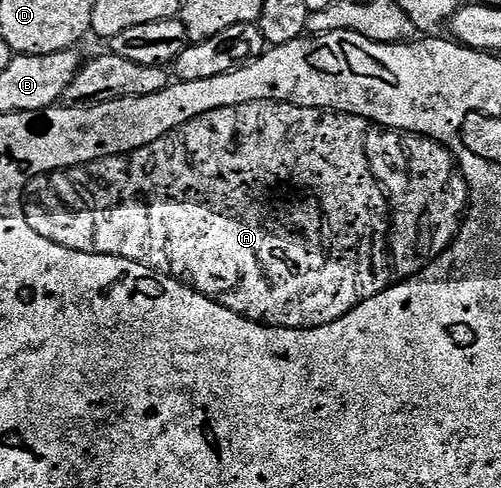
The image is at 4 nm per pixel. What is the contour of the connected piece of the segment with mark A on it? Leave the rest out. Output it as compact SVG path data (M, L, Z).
M276 99L213 109L193 117L193 121L185 121L185 125L173 128L136 151L107 155L91 163L78 163L75 167L62 167L59 171L40 175L25 192L25 214L35 224L35 230L49 241L90 255L138 259L148 267L182 279L205 297L225 305L225 309L233 309L233 313L249 321L262 327L281 329L306 329L335 323L357 305L369 301L369 297L377 297L377 293L424 271L451 246L463 225L468 206L467 181L457 170L450 151L435 139L393 131L360 115L326 111L324 107L298 107L292 103L278 103Z

